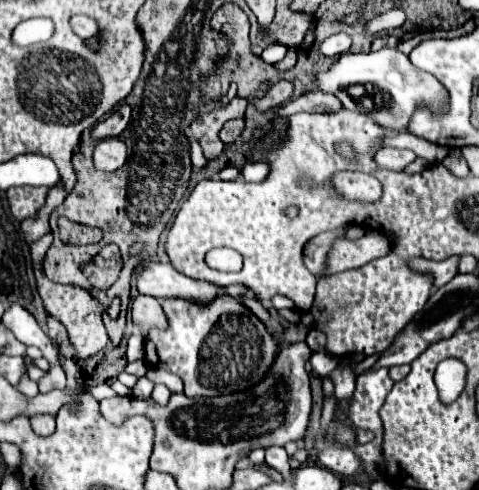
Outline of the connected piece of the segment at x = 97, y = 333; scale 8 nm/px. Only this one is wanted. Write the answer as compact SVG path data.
M51 233L42 237L42 241L38 239L36 243L30 245L30 251L32 251L32 265L34 265L34 277L36 277L36 287L38 287L38 293L44 301L44 309L48 315L56 317L68 331L68 339L70 343L74 345L74 351L80 359L88 359L88 357L94 357L96 353L100 353L106 343L108 343L108 333L106 333L106 327L102 323L102 305L90 297L88 291L84 289L78 289L76 285L60 285L60 283L54 283L50 279L46 279L44 271L42 271L42 259L44 259L44 253L48 251L48 247L53 242L53 235Z

